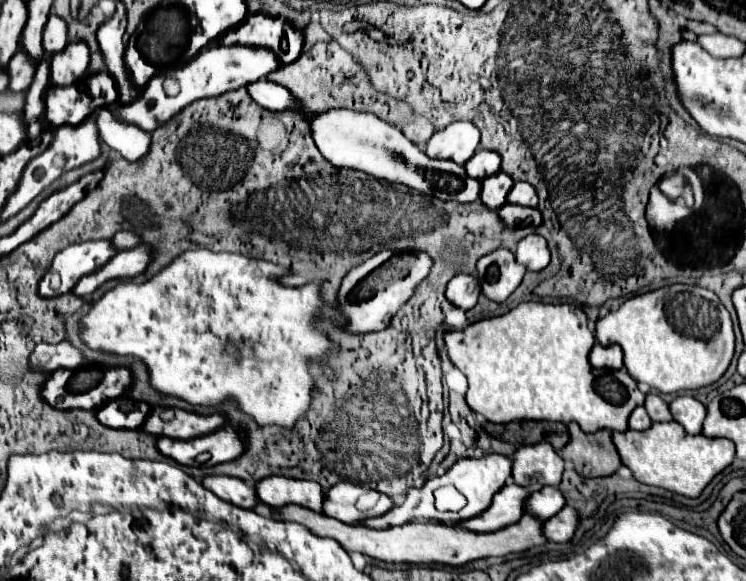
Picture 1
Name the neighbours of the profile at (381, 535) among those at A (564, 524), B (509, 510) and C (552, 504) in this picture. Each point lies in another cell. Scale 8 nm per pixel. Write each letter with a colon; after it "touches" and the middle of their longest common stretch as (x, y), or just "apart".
A: touches (542, 532)
B: touches (489, 531)
C: touches (534, 516)

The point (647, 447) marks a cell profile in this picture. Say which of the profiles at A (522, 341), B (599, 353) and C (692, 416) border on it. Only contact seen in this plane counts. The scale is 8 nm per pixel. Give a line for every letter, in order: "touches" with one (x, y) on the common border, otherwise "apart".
A: touches (619, 431)
B: apart
C: touches (683, 428)

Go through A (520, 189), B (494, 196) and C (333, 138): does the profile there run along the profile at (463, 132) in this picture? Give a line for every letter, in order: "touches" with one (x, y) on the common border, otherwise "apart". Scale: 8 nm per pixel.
A: apart
B: apart
C: touches (444, 159)

